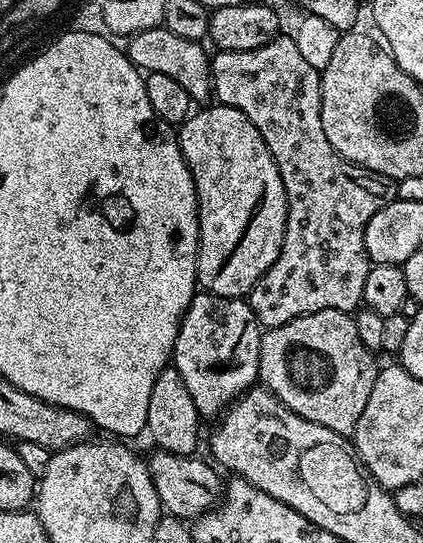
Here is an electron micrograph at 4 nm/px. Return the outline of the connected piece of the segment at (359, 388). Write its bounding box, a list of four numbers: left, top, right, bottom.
[258,310,379,437]

